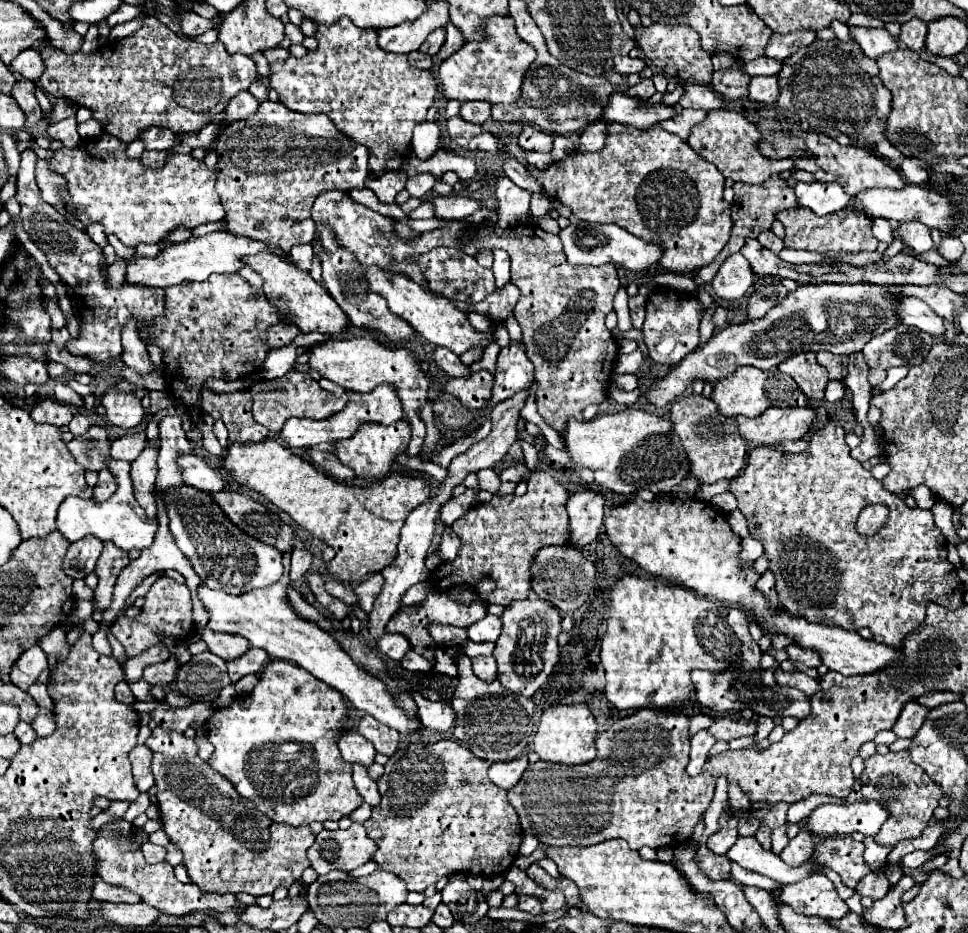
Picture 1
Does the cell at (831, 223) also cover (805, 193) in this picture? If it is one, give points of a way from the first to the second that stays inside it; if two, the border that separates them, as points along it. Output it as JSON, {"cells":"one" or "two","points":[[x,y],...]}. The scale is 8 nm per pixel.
{"cells":"two","points":[[798,205],[809,208],[816,216],[825,216],[847,207]]}

